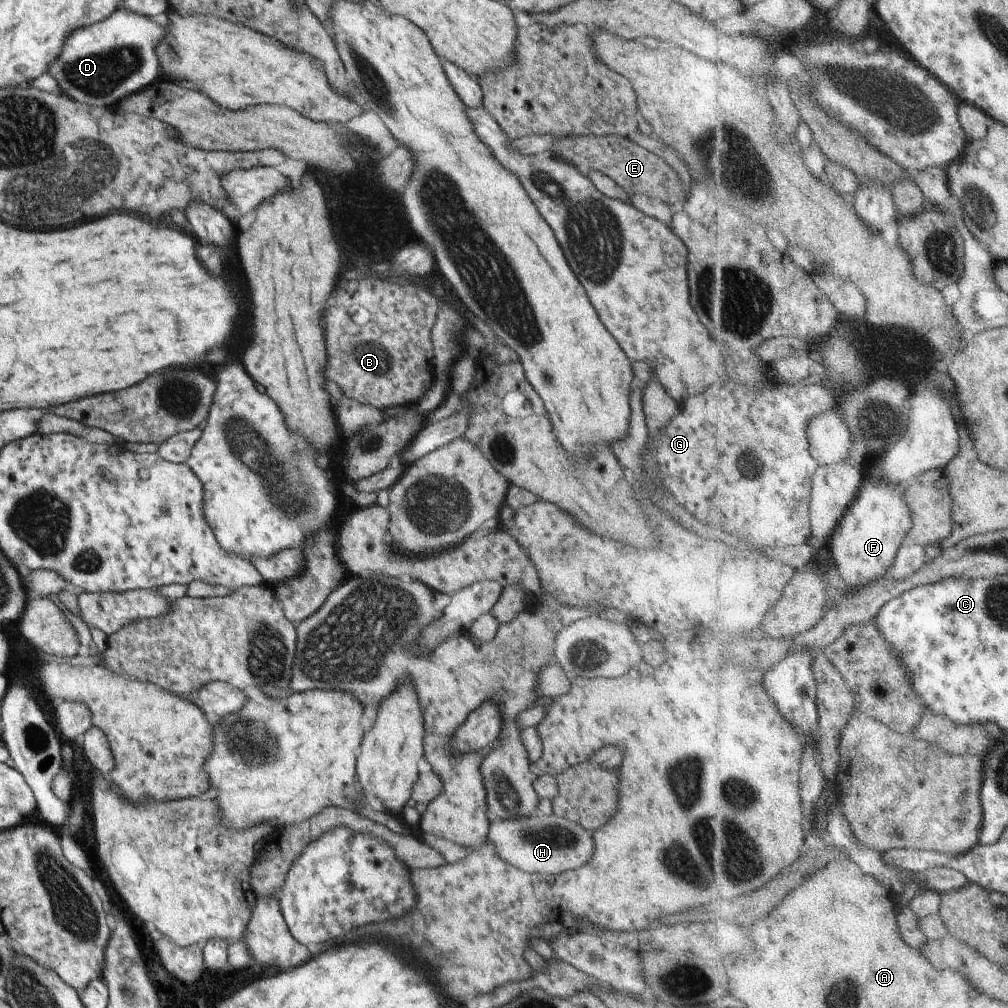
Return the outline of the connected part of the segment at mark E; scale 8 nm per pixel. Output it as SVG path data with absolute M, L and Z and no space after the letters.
M586 134L567 142L557 142L551 150L553 156L565 159L580 169L580 172L598 170L615 180L629 196L642 194L661 200L673 208L678 208L690 197L684 192L680 176L663 159L626 137L607 137Z

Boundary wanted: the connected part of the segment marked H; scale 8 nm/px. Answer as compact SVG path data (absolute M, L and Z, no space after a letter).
M532 814L522 818L490 818L490 830L488 830L488 844L496 848L496 854L512 864L518 870L530 874L552 875L558 878L563 872L576 870L582 864L590 862L594 852L594 840L587 830L580 824L558 818L556 815Z

